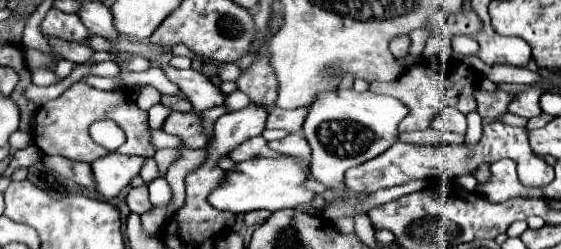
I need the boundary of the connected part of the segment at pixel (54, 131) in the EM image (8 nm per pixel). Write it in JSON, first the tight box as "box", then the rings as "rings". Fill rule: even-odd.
{"box":[33,82,155,162],"rings":[[[77,82],[69,86],[59,98],[49,100],[43,104],[35,116],[33,124],[33,144],[43,152],[43,154],[59,154],[69,160],[79,160],[79,162],[95,162],[97,158],[105,156],[105,148],[95,144],[89,136],[89,126],[97,120],[113,120],[123,132],[125,132],[125,144],[117,148],[117,154],[129,154],[129,156],[145,156],[151,158],[155,154],[155,148],[149,142],[149,124],[147,124],[147,112],[139,110],[135,100],[123,92],[123,90],[95,90],[87,86],[85,82]]]}

